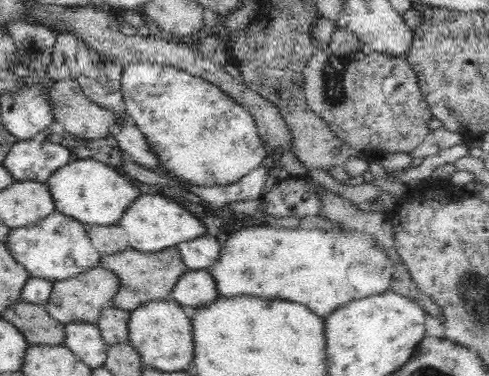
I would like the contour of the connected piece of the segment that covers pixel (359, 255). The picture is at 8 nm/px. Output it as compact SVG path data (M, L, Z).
M251 225L230 233L217 261L207 270L214 277L216 288L221 296L255 296L264 299L285 300L299 303L311 309L313 313L326 317L339 305L348 301L379 295L388 291L393 275L393 264L378 242L366 233L339 230L330 225L301 229L275 229L273 226Z

